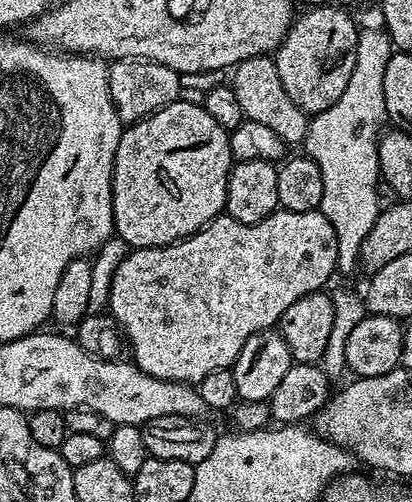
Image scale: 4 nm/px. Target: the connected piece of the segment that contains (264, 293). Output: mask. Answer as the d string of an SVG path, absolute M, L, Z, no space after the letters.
M278 208L267 220L259 224L243 224L239 220L228 216L218 216L213 221L208 222L196 234L190 238L183 238L180 242L173 242L169 246L150 246L148 248L133 248L122 263L115 268L113 279L111 280L110 298L108 303L108 313L117 325L121 328L124 341L133 345L132 361L147 376L155 376L164 382L183 382L186 384L196 384L203 380L209 372L216 370L227 370L233 365L233 361L243 352L243 344L255 336L255 332L276 327L281 321L283 312L299 300L299 296L307 296L316 290L324 291L325 285L329 282L329 277L337 270L337 237L335 228L331 228L331 220L322 214L320 209L311 212L291 212Z

